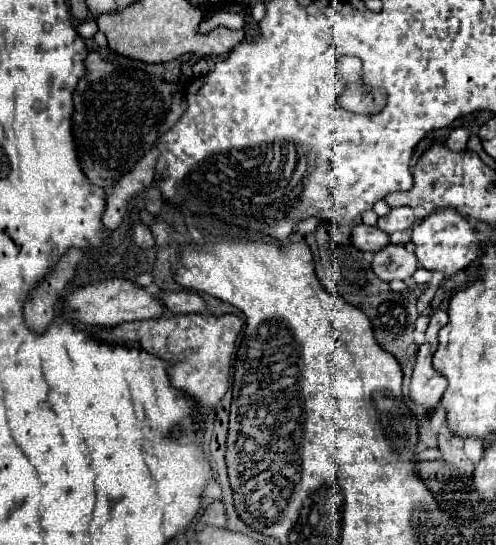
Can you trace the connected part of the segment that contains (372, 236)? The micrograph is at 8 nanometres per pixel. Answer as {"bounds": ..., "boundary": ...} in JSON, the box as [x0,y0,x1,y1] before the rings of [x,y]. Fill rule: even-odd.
{"bounds":[353,225,389,253],"boundary":[[[355,225],[353,229],[353,245],[357,245],[357,249],[361,251],[373,251],[377,253],[379,249],[383,249],[389,243],[389,235],[383,233],[377,227],[369,227],[369,225]]]}

